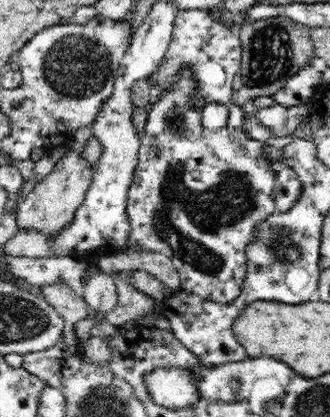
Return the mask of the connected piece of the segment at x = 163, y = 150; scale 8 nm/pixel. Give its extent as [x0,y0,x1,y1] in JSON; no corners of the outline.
[121,72,302,303]

